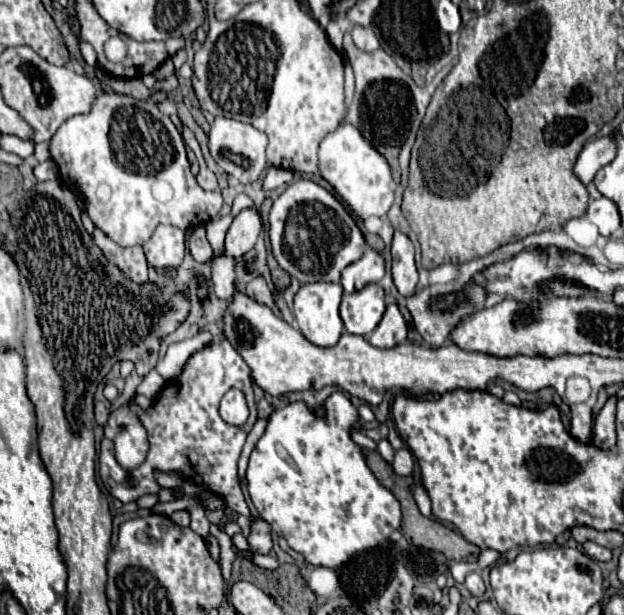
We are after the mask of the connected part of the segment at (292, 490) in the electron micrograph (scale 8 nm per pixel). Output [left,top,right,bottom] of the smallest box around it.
[246,393,402,567]

